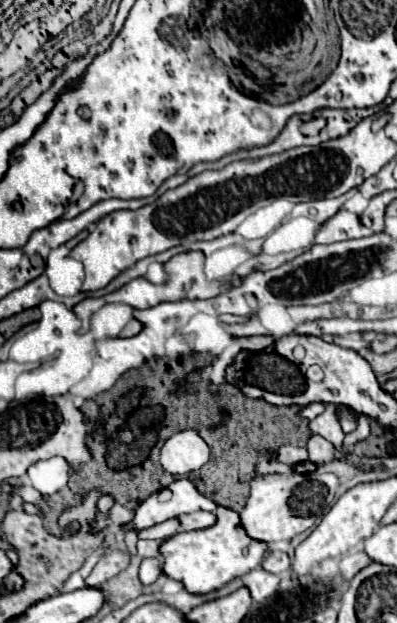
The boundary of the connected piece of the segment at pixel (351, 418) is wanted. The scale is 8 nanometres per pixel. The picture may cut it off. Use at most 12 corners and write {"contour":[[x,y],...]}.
{"contour":[[345,405],[337,407],[341,427],[351,433],[357,427],[357,413]]}

